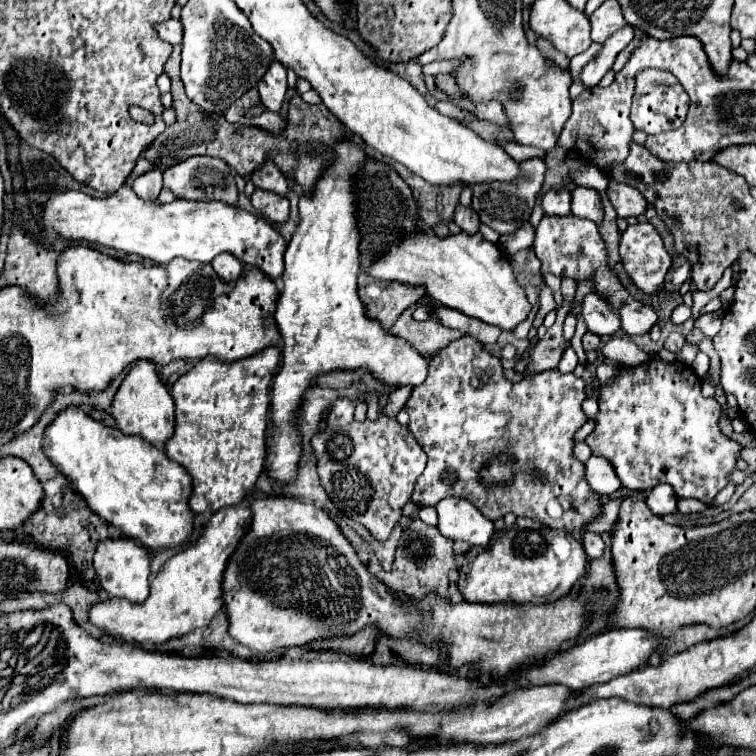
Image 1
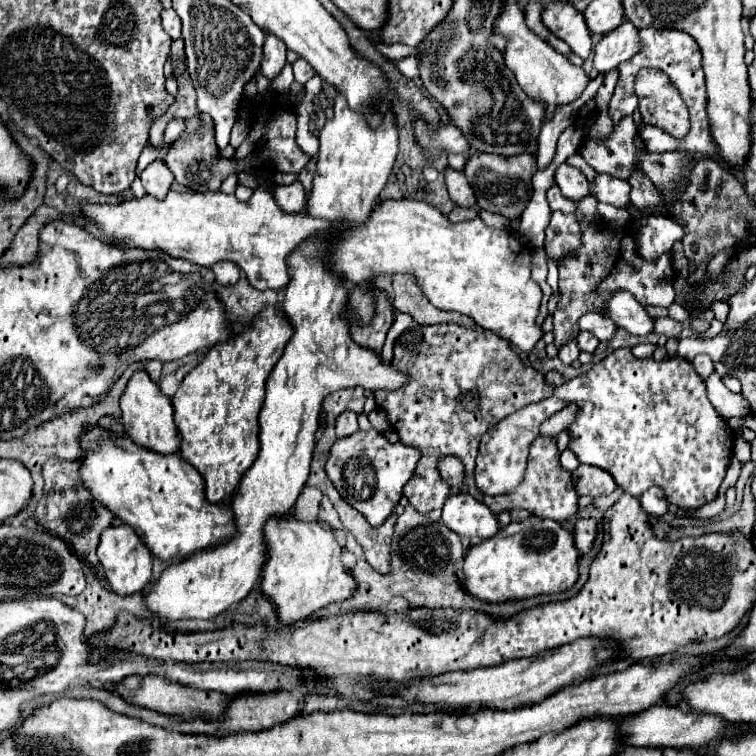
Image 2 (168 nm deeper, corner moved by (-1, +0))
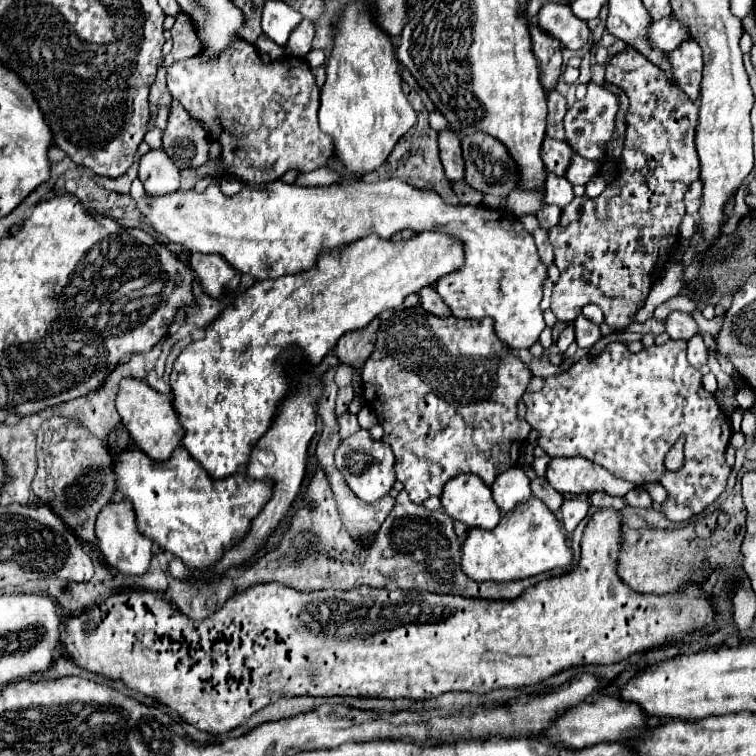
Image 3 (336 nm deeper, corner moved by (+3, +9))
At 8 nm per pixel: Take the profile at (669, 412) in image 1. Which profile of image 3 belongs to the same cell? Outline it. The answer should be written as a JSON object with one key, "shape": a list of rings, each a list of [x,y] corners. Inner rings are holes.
{"shape":[[[669,339],[669,341],[663,343],[663,345],[651,345],[651,347],[645,347],[645,349],[639,351],[639,353],[631,353],[623,343],[615,341],[615,343],[609,343],[609,345],[605,347],[605,351],[603,351],[599,357],[581,357],[581,359],[577,359],[567,371],[563,371],[563,373],[559,373],[559,375],[553,375],[553,377],[547,377],[541,391],[537,391],[537,393],[525,393],[525,395],[523,395],[523,401],[525,401],[525,405],[527,405],[527,415],[525,415],[525,419],[527,419],[527,423],[529,423],[533,429],[539,431],[539,445],[547,451],[549,457],[557,457],[557,455],[581,455],[581,457],[591,459],[593,463],[605,467],[611,475],[621,477],[621,479],[627,479],[627,481],[633,481],[633,483],[661,481],[661,485],[667,489],[667,499],[665,499],[665,503],[663,503],[663,513],[665,513],[665,517],[667,517],[669,521],[687,521],[687,519],[691,519],[693,515],[699,515],[709,503],[713,503],[713,501],[723,493],[725,483],[727,483],[727,477],[729,477],[729,473],[731,473],[731,467],[729,467],[727,461],[725,461],[725,449],[727,449],[729,439],[731,439],[731,421],[729,421],[729,417],[723,413],[723,409],[719,407],[715,395],[711,395],[711,393],[707,393],[707,391],[703,389],[703,383],[701,383],[701,377],[703,377],[703,375],[701,375],[699,369],[695,369],[695,367],[691,367],[691,365],[687,363],[687,353],[685,353],[685,349],[687,349],[687,341],[673,341],[673,339]],[[681,437],[685,437],[685,465],[683,465],[679,471],[675,471],[675,473],[665,471],[665,469],[663,469],[663,459],[665,459],[667,451],[675,445],[675,441],[681,439]]]}

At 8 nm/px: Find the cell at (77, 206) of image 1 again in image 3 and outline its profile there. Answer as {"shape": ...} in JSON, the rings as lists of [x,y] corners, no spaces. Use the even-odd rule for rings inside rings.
{"shape":[[[385,179],[377,183],[351,181],[327,187],[299,187],[275,181],[265,187],[245,187],[233,197],[223,195],[219,183],[213,181],[203,193],[195,193],[193,189],[175,191],[163,197],[151,197],[151,203],[139,201],[137,209],[143,217],[149,219],[151,227],[161,237],[167,237],[173,245],[189,253],[217,253],[231,267],[235,267],[241,273],[249,273],[255,279],[277,279],[283,275],[295,275],[299,271],[311,269],[321,251],[345,247],[369,233],[377,233],[383,239],[391,239],[393,233],[403,229],[421,233],[439,227],[439,231],[445,231],[465,241],[465,267],[445,275],[435,285],[437,293],[449,305],[455,317],[491,317],[499,339],[503,339],[503,343],[507,343],[513,349],[529,349],[539,341],[539,335],[545,329],[543,311],[539,303],[543,297],[547,265],[541,263],[533,235],[525,231],[521,221],[501,209],[489,209],[485,205],[447,205],[439,195],[435,195],[435,191],[421,191],[417,187],[411,187],[409,183],[403,183],[401,179]]]}

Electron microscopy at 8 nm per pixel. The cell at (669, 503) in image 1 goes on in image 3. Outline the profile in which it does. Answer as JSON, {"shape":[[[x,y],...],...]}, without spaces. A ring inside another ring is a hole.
{"shape":[[[637,487],[637,489],[633,489],[633,491],[629,491],[629,493],[625,495],[625,503],[627,503],[629,507],[643,507],[643,509],[649,509],[649,507],[653,505],[653,499],[649,497],[649,493],[647,493],[645,489]]]}

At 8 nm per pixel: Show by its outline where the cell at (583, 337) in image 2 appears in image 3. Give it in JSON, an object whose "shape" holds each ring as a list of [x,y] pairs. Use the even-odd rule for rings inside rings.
{"shape":[[[579,315],[575,319],[575,331],[577,331],[577,345],[581,349],[589,349],[593,347],[599,339],[601,339],[601,331],[599,331],[599,325],[591,323],[589,319],[585,319],[583,315]]]}

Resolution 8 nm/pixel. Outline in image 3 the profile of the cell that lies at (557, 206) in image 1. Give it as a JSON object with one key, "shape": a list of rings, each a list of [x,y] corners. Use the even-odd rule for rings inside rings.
{"shape":[[[547,175],[545,179],[545,199],[543,203],[547,205],[557,205],[557,207],[565,207],[567,203],[571,203],[573,199],[573,185],[561,177],[561,175]]]}

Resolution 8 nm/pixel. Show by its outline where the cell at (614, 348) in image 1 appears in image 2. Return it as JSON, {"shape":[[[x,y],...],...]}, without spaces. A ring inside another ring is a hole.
{"shape":[[[591,312],[591,314],[583,314],[579,318],[579,328],[581,330],[589,330],[591,334],[595,334],[599,338],[599,342],[609,344],[615,338],[615,324],[611,324],[611,320],[607,320],[607,316],[603,312]]]}

